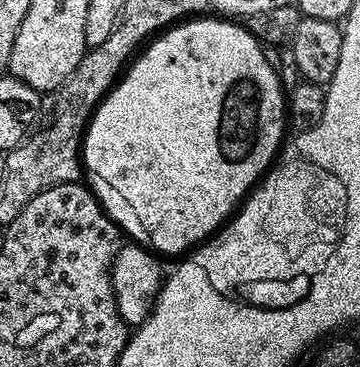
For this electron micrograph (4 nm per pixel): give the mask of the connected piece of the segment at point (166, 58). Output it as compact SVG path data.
M189 19L178 23L164 30L156 39L150 40L140 56L124 70L120 80L105 94L83 134L85 169L89 172L87 181L96 193L97 200L122 234L129 236L130 233L133 236L130 238L136 244L144 245L158 254L181 253L184 249L189 251L213 237L229 221L231 214L258 184L266 170L274 164L278 156L277 148L281 145L281 136L285 133L285 125L287 129L287 97L283 89L281 93L281 81L277 78L276 71L269 66L269 61L265 58L266 50L261 42L249 34L244 24L234 23L229 19L201 20L205 19Z

